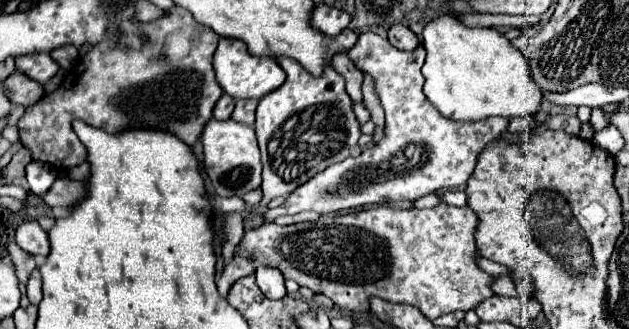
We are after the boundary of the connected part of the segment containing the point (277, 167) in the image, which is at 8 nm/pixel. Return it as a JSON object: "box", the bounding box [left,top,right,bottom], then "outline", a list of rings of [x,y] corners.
{"box":[254,58,360,208],"outline":[[[278,58],[278,64],[286,70],[288,78],[280,88],[272,90],[260,100],[258,110],[256,110],[256,124],[254,124],[256,138],[262,152],[262,164],[264,164],[264,170],[262,170],[264,196],[258,208],[266,206],[276,196],[288,196],[290,192],[294,192],[300,184],[308,182],[318,172],[348,158],[350,152],[358,148],[358,138],[360,138],[360,126],[352,110],[352,100],[348,98],[344,90],[344,78],[334,68],[326,68],[320,78],[314,78],[292,58]]]}

